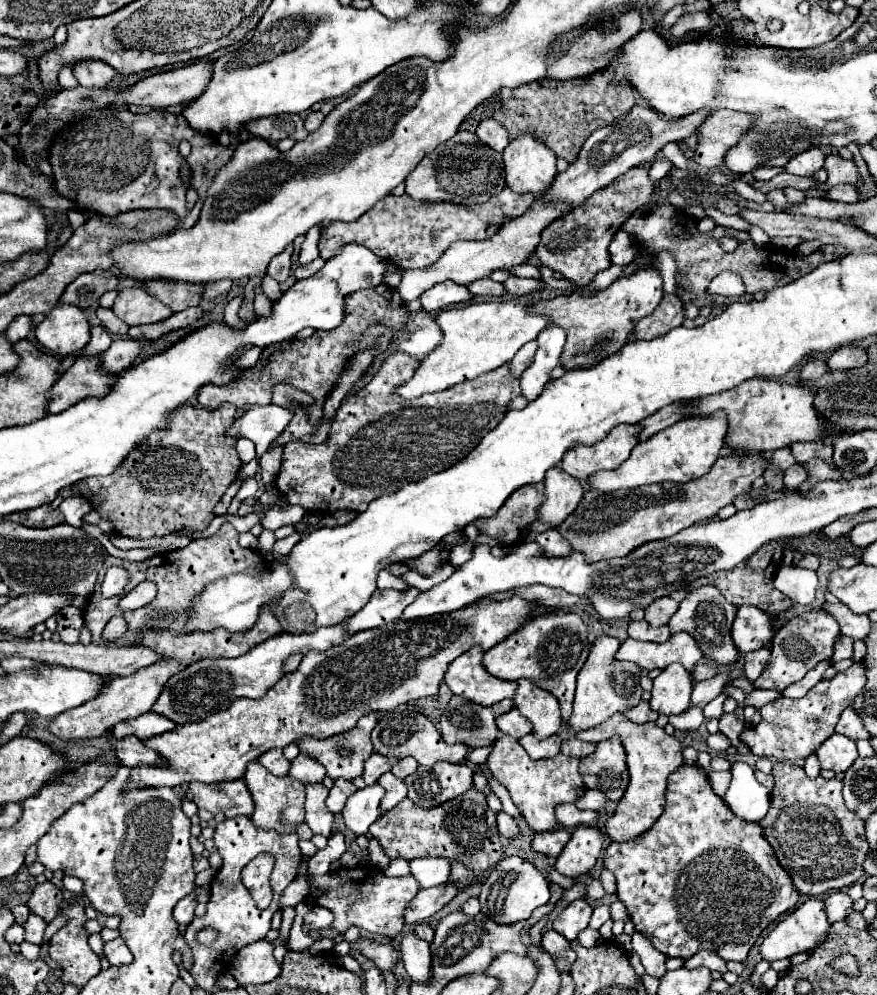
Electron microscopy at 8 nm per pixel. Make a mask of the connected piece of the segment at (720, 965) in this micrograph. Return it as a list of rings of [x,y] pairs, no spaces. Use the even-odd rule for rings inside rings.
[[[698,951],[696,955],[692,955],[690,959],[686,959],[684,963],[686,969],[696,969],[696,967],[708,967],[710,971],[720,971],[726,973],[726,961],[720,959],[716,953],[712,951]]]

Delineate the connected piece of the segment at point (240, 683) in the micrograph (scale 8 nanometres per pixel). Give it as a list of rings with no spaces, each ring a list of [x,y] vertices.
[[[346,617],[342,623],[320,627],[314,633],[280,633],[276,637],[270,637],[262,641],[260,645],[252,647],[248,653],[234,657],[234,659],[204,659],[194,665],[188,665],[182,673],[176,673],[170,677],[170,681],[164,685],[158,701],[152,705],[152,711],[158,715],[168,717],[176,725],[186,723],[198,723],[206,717],[220,713],[228,709],[236,699],[248,697],[248,699],[260,699],[262,693],[272,689],[282,675],[284,675],[284,663],[294,653],[308,653],[308,651],[328,651],[334,645],[340,645],[350,637],[348,633],[348,621],[352,617]]]

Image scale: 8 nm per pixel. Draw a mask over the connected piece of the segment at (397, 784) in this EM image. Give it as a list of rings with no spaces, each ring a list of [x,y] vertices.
[[[390,771],[384,773],[384,775],[378,779],[378,783],[380,783],[380,785],[384,787],[384,791],[386,791],[386,795],[384,795],[382,803],[380,803],[380,809],[382,809],[382,811],[388,811],[388,809],[396,807],[396,805],[406,797],[406,785],[404,785],[404,781],[400,781],[398,777],[394,777]]]

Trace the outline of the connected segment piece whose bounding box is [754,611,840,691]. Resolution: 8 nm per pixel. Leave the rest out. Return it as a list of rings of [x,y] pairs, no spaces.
[[[810,611],[800,617],[794,617],[782,627],[774,639],[772,639],[772,655],[766,665],[766,669],[754,682],[757,689],[778,689],[784,691],[788,685],[800,681],[806,671],[810,671],[816,663],[826,661],[832,657],[834,643],[840,637],[840,627],[834,621],[834,617],[822,613],[822,611]]]

